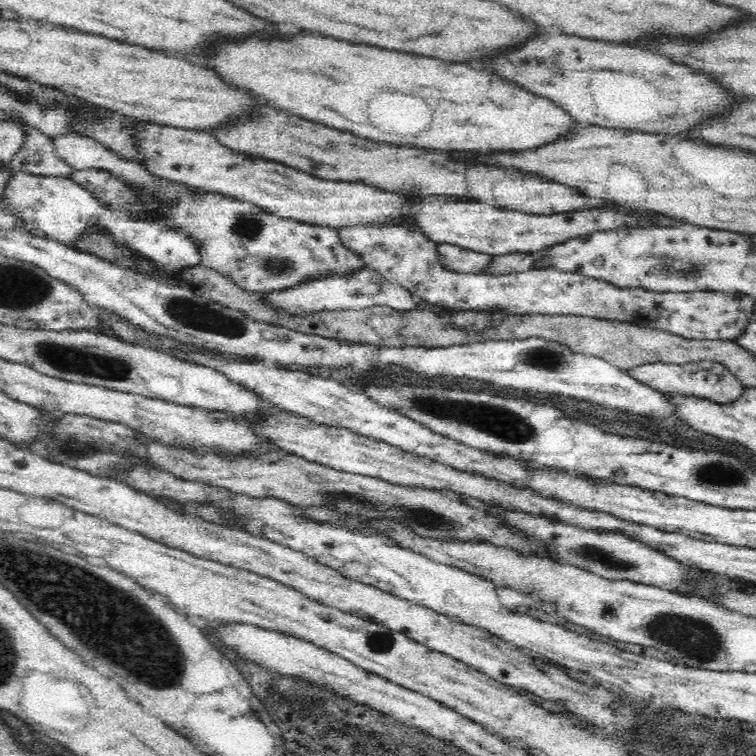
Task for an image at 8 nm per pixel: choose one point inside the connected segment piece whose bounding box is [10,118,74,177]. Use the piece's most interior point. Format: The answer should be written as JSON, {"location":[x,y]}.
{"location":[38,155]}

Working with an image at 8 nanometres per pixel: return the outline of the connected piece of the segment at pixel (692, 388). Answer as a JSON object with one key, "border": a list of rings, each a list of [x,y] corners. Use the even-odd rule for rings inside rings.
{"border":[[[702,360],[687,364],[644,364],[626,372],[631,378],[645,383],[662,394],[699,396],[716,403],[735,402],[745,392],[746,386],[738,380],[734,372],[722,363]]]}

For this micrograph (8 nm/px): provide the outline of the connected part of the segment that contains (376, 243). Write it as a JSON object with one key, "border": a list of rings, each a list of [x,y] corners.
{"border":[[[360,225],[339,229],[341,241],[349,246],[370,268],[377,270],[389,281],[397,282],[409,290],[418,300],[426,300],[432,306],[448,308],[450,312],[508,313],[510,315],[547,314],[576,315],[597,318],[604,321],[620,321],[658,329],[696,341],[734,341],[740,338],[751,323],[754,302],[746,293],[714,293],[696,291],[694,293],[666,293],[644,290],[643,288],[618,287],[609,282],[587,277],[583,274],[564,272],[556,269],[530,269],[510,274],[474,274],[452,272],[444,268],[436,252],[436,243],[422,236],[416,228],[406,225]]]}

